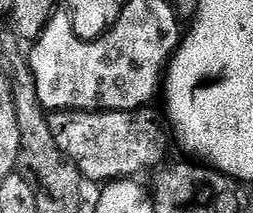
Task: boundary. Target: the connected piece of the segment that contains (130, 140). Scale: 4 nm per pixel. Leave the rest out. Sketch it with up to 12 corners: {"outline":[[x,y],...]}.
{"outline":[[149,105],[58,111],[48,124],[85,180],[131,180],[165,162]]}

